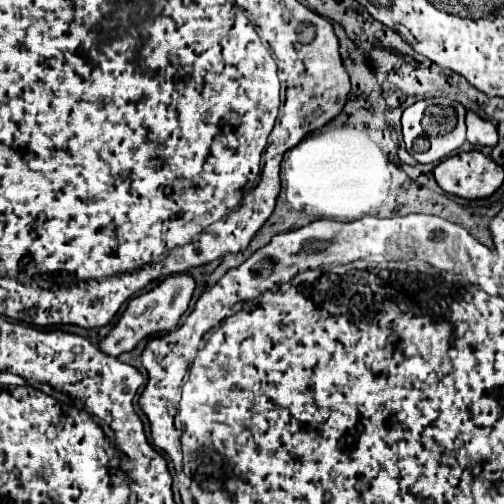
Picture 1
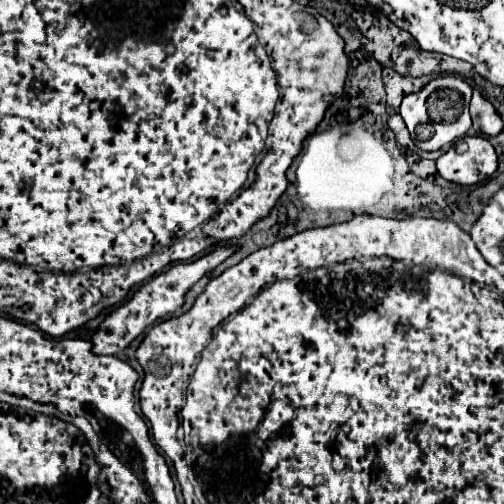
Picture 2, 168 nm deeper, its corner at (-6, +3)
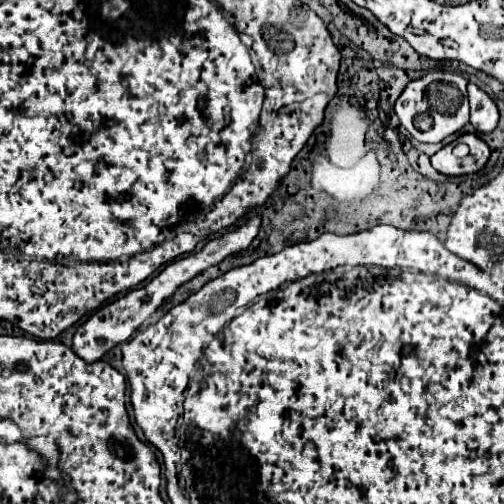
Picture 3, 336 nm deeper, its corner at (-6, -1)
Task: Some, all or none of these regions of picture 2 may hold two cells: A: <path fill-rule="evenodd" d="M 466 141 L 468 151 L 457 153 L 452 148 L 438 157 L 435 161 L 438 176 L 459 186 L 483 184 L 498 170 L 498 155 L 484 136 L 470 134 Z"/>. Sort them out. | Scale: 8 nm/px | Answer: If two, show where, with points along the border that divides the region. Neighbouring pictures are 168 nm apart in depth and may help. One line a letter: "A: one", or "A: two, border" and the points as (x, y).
A: one

